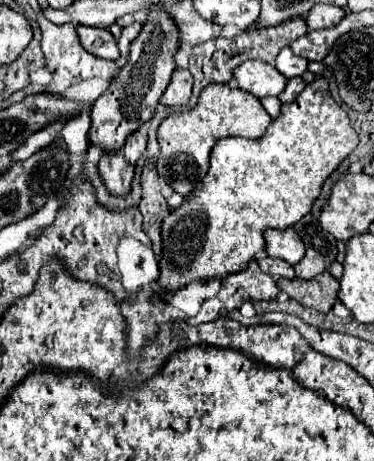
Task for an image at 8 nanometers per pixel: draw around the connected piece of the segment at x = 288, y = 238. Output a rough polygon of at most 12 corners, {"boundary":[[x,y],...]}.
{"boundary":[[294,228],[264,232],[266,254],[298,264],[304,242]]}

